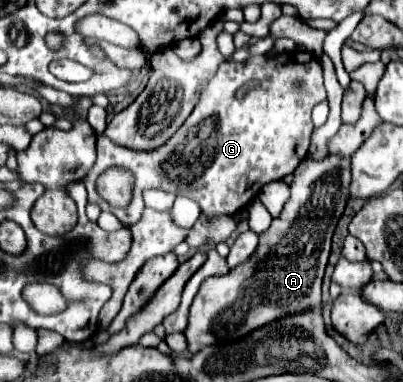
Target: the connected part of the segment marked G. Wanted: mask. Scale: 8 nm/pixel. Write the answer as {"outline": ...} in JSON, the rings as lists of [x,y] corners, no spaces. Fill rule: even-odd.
{"outline":[[[307,51],[277,53],[277,57],[257,55],[245,63],[223,61],[189,119],[157,151],[133,151],[113,143],[105,135],[97,135],[97,161],[83,181],[89,201],[97,203],[103,211],[111,211],[123,225],[133,225],[143,213],[141,193],[161,187],[191,197],[199,203],[201,213],[211,219],[217,215],[235,215],[257,197],[261,185],[293,173],[301,159],[307,157],[313,133],[311,111],[325,99],[321,63]],[[253,79],[259,81],[259,87],[237,99],[237,89]],[[113,165],[125,167],[135,175],[133,201],[125,209],[107,205],[95,191],[97,177]]]}

